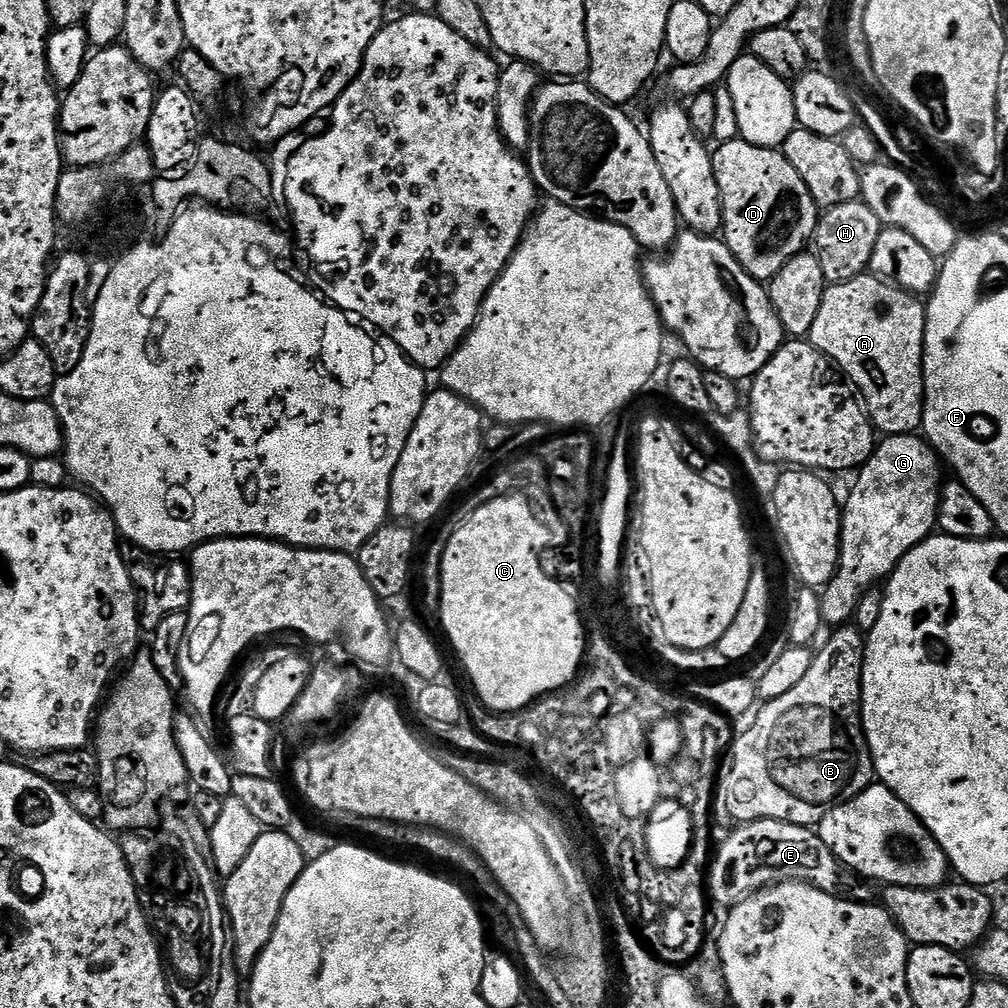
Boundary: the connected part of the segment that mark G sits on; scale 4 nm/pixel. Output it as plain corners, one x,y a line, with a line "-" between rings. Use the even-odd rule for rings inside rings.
885,435
877,443
871,458
864,463
863,468
855,473
856,485
853,486
848,501
845,499
842,504
840,565
832,575
832,580
824,585
820,598
825,625
847,625
855,617
856,607
864,593
869,588
879,585
882,578
891,576
896,565
910,549
933,535
940,515
940,489
942,487
940,468
942,469
942,461
936,455
936,449
919,435

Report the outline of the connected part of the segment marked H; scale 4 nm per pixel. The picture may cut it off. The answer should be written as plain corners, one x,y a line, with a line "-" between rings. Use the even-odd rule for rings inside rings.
861,199
842,202
842,206
834,206
827,209
817,219
814,237
814,251
818,262
822,262
822,274
824,275
825,285
850,282
854,278
865,275
872,267
874,246
878,243
878,234
881,230
882,225
878,214
874,214
874,210
870,210
870,206
866,206

